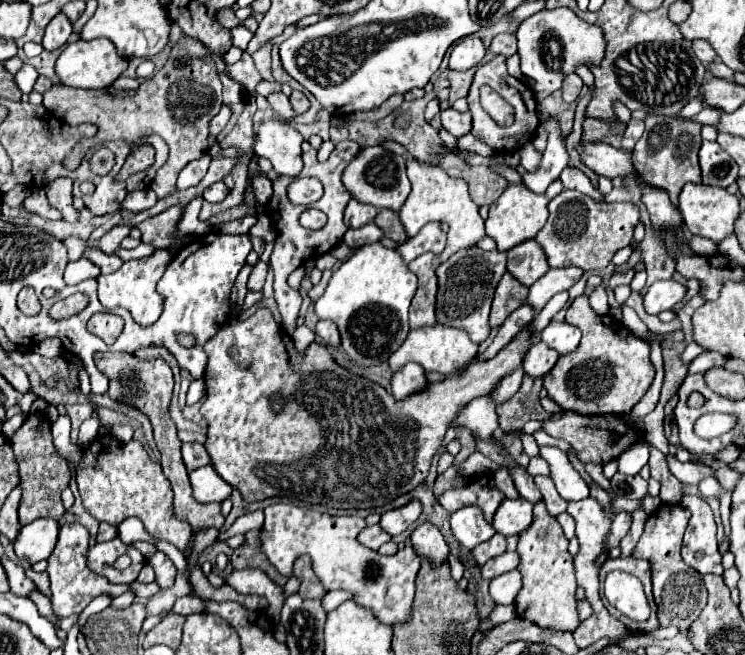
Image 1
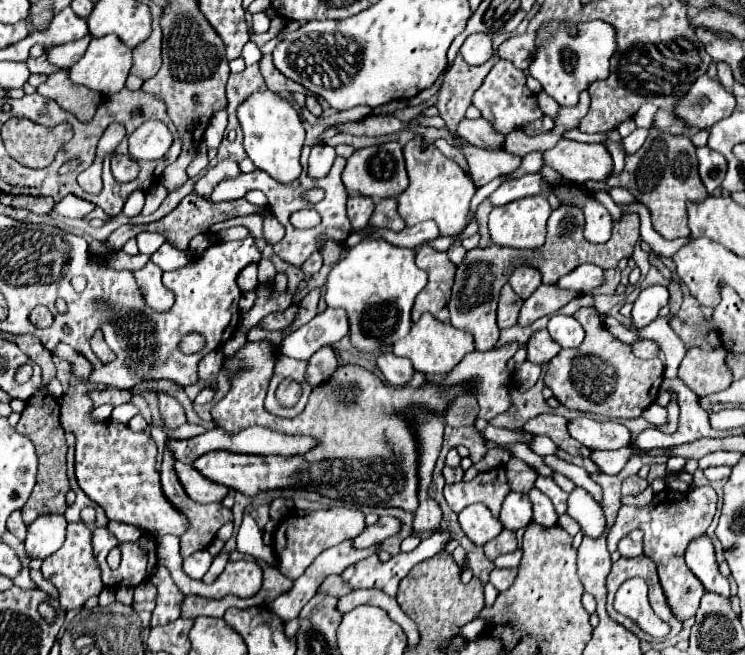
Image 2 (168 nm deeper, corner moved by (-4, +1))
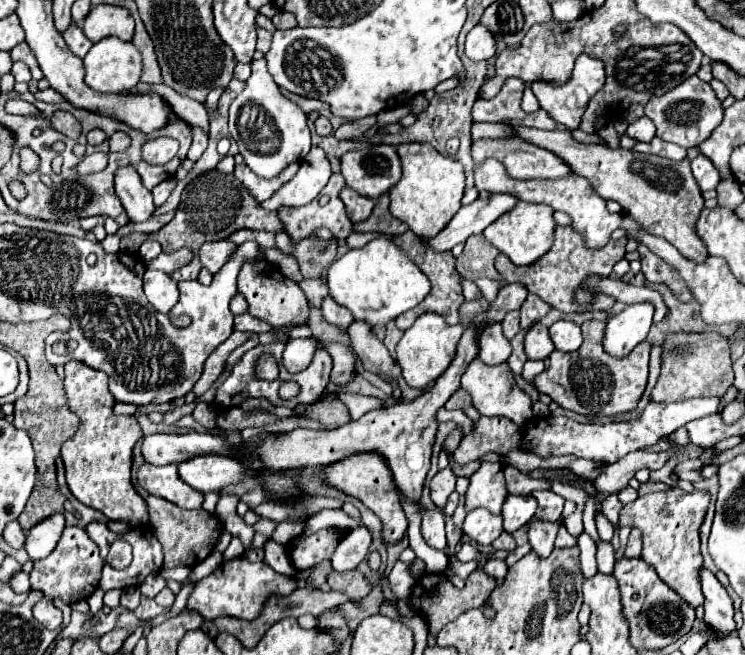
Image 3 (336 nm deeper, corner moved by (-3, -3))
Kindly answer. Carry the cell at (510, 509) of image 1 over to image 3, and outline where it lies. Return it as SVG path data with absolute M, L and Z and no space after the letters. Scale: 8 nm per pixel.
M508 495L506 503L502 507L504 531L508 531L508 533L518 531L522 525L526 525L534 517L536 509L538 509L538 501L532 495L528 495L528 497Z

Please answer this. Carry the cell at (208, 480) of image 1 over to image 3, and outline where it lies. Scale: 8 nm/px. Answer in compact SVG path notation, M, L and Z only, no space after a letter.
M144 465L138 471L138 483L152 495L164 497L182 509L200 509L204 493L194 491L178 475L178 465Z

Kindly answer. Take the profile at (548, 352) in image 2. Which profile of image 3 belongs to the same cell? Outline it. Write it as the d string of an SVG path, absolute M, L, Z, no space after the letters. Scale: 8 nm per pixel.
M536 323L528 329L524 339L524 353L532 361L544 361L554 351L554 343L548 335L548 327Z

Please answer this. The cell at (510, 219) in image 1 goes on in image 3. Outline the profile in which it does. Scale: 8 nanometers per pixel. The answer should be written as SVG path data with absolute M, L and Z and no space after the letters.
M518 201L518 207L510 209L506 215L502 215L502 219L496 219L490 227L486 227L484 237L500 253L508 255L512 259L512 263L516 263L516 265L530 265L536 259L540 259L552 245L554 227L556 227L556 221L554 221L552 213L554 213L552 207Z

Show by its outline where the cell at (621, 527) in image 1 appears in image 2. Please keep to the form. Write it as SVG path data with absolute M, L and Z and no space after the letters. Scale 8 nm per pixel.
M709 485L691 487L685 493L679 493L679 491L673 491L673 489L663 489L661 493L655 493L649 507L641 507L641 515L637 511L633 511L635 507L623 505L619 509L615 525L611 527L611 531L607 535L609 551L615 551L619 539L625 537L625 533L629 533L631 529L641 529L645 533L643 555L647 555L649 559L655 561L663 591L667 595L667 601L669 601L669 605L673 609L673 613L683 621L697 613L699 601L701 601L701 597L705 593L699 579L685 565L683 555L685 555L687 543L691 543L691 539L699 537L711 525L713 515L715 515L715 505L717 505L717 493Z

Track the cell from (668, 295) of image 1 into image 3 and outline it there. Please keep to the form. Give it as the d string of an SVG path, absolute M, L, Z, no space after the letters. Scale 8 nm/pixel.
M634 303L628 305L622 313L614 315L606 323L604 347L614 357L628 355L640 341L646 339L652 327L654 305L652 303Z

